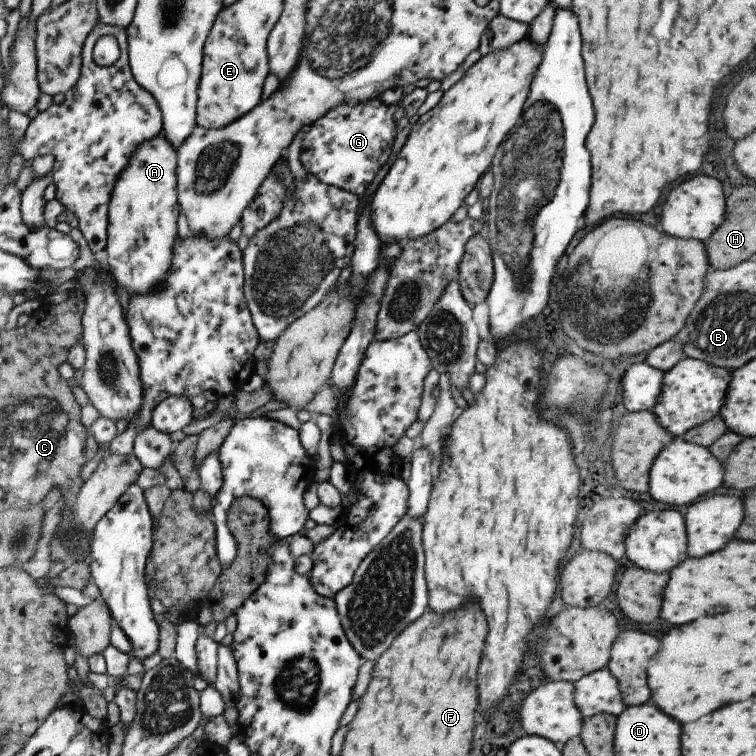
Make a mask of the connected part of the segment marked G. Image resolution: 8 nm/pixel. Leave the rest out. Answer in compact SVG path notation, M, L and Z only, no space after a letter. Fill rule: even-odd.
M379 98L362 103L341 103L331 109L311 125L303 138L300 151L302 166L324 183L362 196L393 152L397 136L393 114L398 107L399 103L383 104Z

